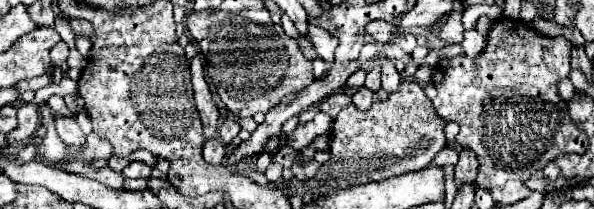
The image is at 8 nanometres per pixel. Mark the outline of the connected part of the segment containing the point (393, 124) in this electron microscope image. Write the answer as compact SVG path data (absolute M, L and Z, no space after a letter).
M404 79L400 83L400 89L392 93L388 101L372 103L368 111L360 111L352 103L344 107L332 123L332 161L324 163L318 177L312 177L304 183L292 179L280 189L284 193L288 187L296 189L298 193L304 193L308 189L312 189L314 193L316 189L320 193L328 193L328 189L344 189L348 185L364 185L368 181L398 177L400 173L408 171L420 171L432 163L442 147L446 147L444 125L446 121L440 121L436 117L430 99L424 95L424 89L418 83Z

